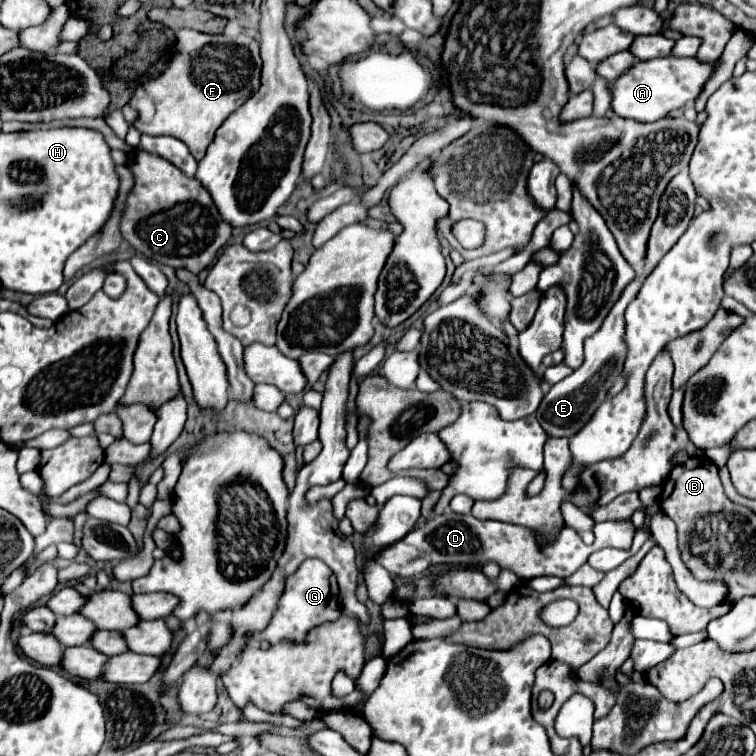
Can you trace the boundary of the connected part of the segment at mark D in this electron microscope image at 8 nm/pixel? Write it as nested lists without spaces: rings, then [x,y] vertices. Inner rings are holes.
[[[451,511],[451,513],[439,515],[427,521],[423,527],[413,529],[407,537],[397,541],[395,545],[383,549],[377,555],[377,563],[381,563],[389,573],[399,575],[399,577],[413,577],[431,565],[481,569],[487,561],[495,561],[501,569],[509,569],[517,573],[519,579],[525,579],[525,581],[539,577],[539,575],[567,577],[575,569],[579,569],[579,565],[583,565],[591,553],[603,547],[615,547],[615,549],[629,551],[633,535],[635,535],[635,525],[629,519],[603,521],[593,527],[593,533],[595,533],[595,543],[585,545],[583,541],[579,541],[573,529],[563,527],[555,543],[551,543],[547,549],[539,549],[531,531],[521,525],[509,525],[501,521],[481,521],[473,515],[457,515]]]

